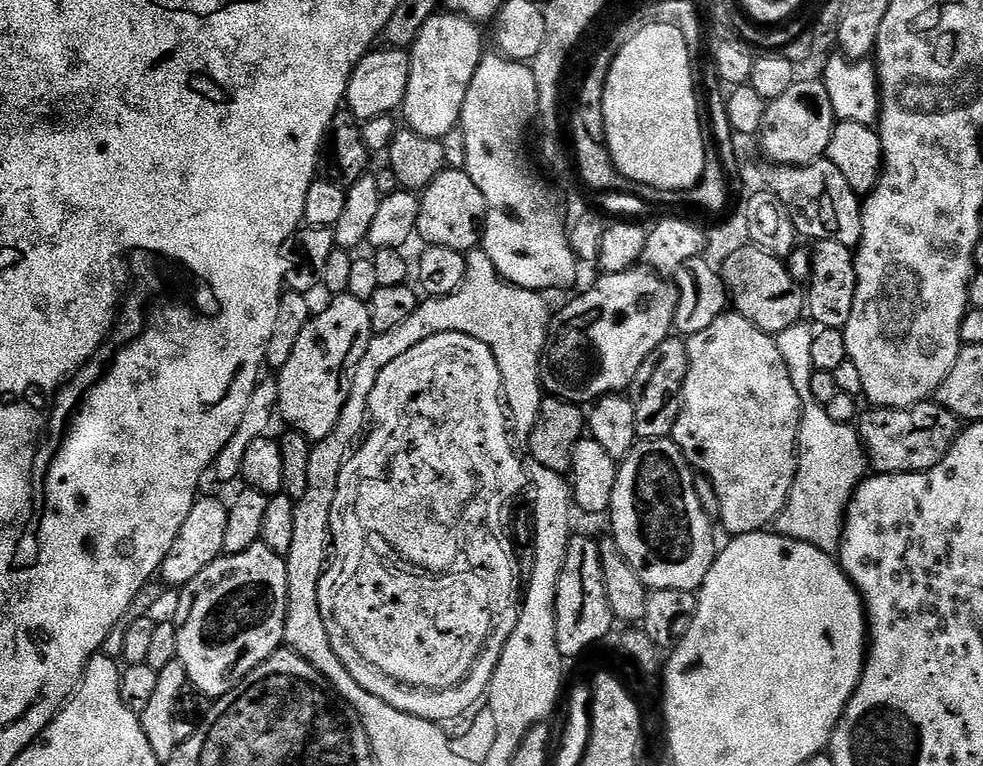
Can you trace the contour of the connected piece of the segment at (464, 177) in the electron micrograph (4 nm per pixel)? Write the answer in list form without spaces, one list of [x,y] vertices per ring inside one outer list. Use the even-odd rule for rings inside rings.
[[[445,170],[442,174],[438,174],[438,178],[434,178],[434,182],[430,182],[430,186],[424,189],[419,201],[420,213],[416,223],[416,232],[425,240],[423,242],[425,245],[458,250],[465,254],[481,247],[484,219],[488,213],[488,207],[486,206],[486,198],[482,198],[482,190],[478,190],[478,186],[474,186],[474,182],[468,176],[467,171]]]

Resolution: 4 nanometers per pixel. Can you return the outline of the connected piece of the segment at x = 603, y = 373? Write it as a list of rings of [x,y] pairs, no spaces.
[[[637,266],[599,278],[593,288],[551,317],[548,344],[540,360],[545,393],[581,406],[631,389],[642,362],[674,332],[676,289],[659,272]]]

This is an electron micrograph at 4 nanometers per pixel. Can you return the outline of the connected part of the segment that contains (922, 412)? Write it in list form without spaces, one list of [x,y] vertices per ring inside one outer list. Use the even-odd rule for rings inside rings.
[[[938,402],[915,404],[911,410],[873,407],[868,411],[859,417],[858,431],[860,441],[864,443],[864,455],[877,473],[930,470],[946,458],[950,446],[962,431],[960,417]]]

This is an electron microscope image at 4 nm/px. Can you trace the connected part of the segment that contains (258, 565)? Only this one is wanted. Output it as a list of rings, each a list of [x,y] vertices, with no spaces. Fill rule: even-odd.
[[[258,543],[250,546],[250,550],[242,550],[242,554],[234,554],[233,556],[221,554],[217,560],[210,562],[210,566],[206,566],[206,570],[202,570],[202,574],[198,574],[198,578],[194,578],[194,582],[186,585],[179,593],[179,596],[180,605],[177,606],[176,617],[174,617],[174,623],[178,630],[178,654],[176,659],[182,662],[182,666],[186,670],[189,685],[193,689],[196,687],[204,696],[219,698],[230,690],[234,690],[257,666],[262,662],[266,662],[266,658],[270,658],[275,652],[279,652],[284,644],[286,610],[288,609],[288,562],[285,557],[274,554],[274,550],[270,550],[264,544]]]

